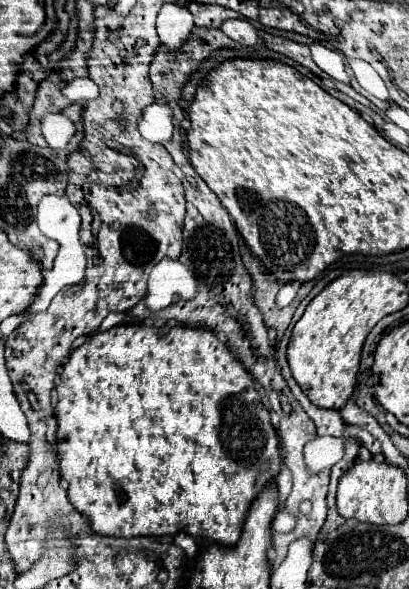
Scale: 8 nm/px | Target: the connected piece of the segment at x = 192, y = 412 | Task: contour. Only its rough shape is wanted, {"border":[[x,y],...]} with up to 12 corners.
{"border":[[117,325],[57,387],[107,537],[233,547],[281,471],[213,331]]}

